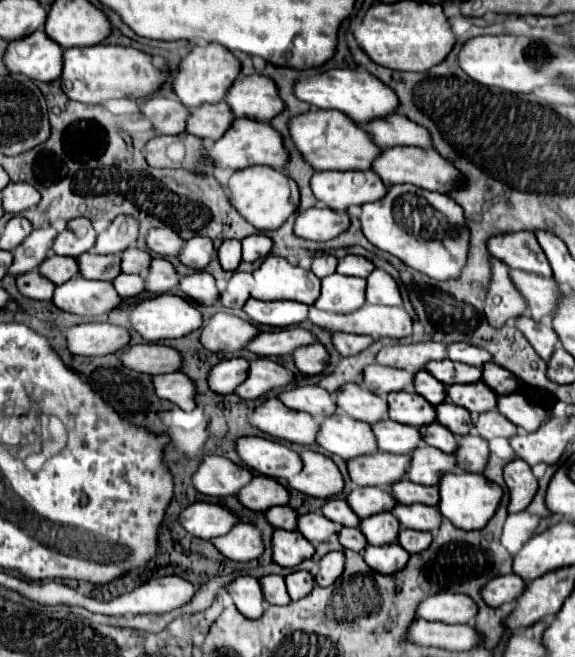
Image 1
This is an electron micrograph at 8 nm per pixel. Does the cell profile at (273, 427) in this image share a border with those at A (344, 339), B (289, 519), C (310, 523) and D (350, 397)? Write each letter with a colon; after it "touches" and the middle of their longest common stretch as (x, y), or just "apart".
A: apart
B: apart
C: apart
D: apart

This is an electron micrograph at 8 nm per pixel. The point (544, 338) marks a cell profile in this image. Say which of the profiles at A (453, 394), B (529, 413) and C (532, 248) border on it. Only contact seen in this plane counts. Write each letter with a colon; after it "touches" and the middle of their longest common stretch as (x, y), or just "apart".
A: apart
B: apart
C: apart

